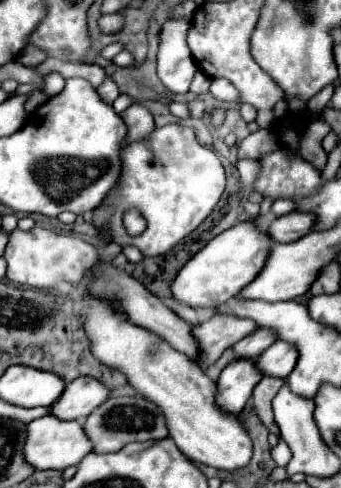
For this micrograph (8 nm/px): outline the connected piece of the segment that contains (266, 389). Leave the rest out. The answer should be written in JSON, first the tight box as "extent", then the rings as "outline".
{"extent":[253,378,285,434],"outline":[[[263,378],[255,390],[253,390],[253,406],[257,416],[261,418],[261,422],[275,434],[279,434],[279,428],[273,420],[273,410],[271,410],[271,400],[275,398],[275,394],[279,392],[279,388],[285,384],[283,378]]]}

